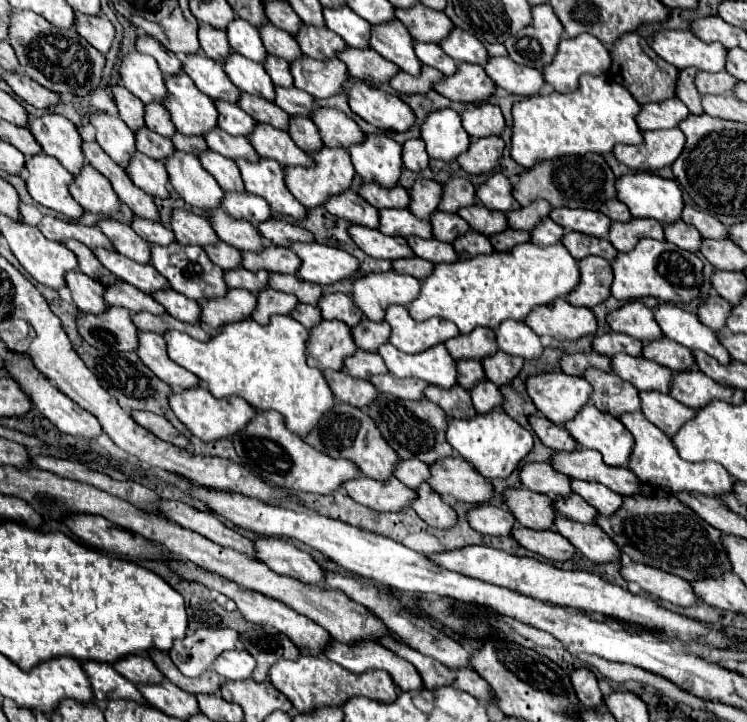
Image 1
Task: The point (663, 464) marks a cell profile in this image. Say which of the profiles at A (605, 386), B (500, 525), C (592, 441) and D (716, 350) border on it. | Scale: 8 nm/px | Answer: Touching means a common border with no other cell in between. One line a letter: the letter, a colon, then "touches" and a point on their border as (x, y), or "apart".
A: touches (629, 411)
B: apart
C: touches (631, 435)
D: apart

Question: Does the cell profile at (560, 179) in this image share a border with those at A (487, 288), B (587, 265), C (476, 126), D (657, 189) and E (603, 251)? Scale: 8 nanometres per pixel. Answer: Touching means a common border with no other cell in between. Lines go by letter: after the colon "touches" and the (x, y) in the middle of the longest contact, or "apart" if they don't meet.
A: apart
B: apart
C: apart
D: touches (615, 188)
E: apart

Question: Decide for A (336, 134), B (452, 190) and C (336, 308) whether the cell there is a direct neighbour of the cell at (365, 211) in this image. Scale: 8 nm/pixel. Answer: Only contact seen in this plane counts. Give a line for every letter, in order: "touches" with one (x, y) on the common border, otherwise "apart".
A: apart
B: apart
C: apart

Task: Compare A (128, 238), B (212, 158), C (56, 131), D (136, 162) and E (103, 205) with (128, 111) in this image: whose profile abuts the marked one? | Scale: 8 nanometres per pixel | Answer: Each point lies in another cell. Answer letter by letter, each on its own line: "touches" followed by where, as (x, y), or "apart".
A: apart
B: apart
C: apart
D: apart
E: apart

